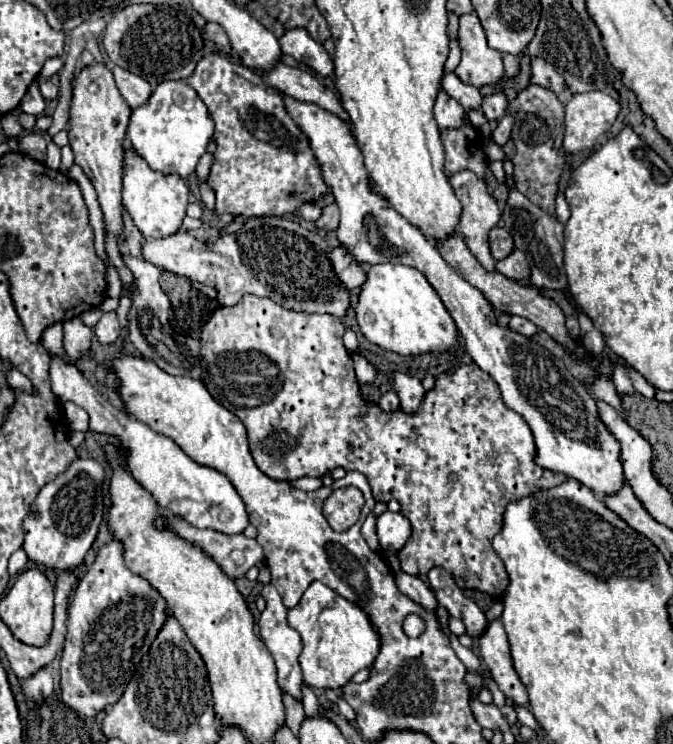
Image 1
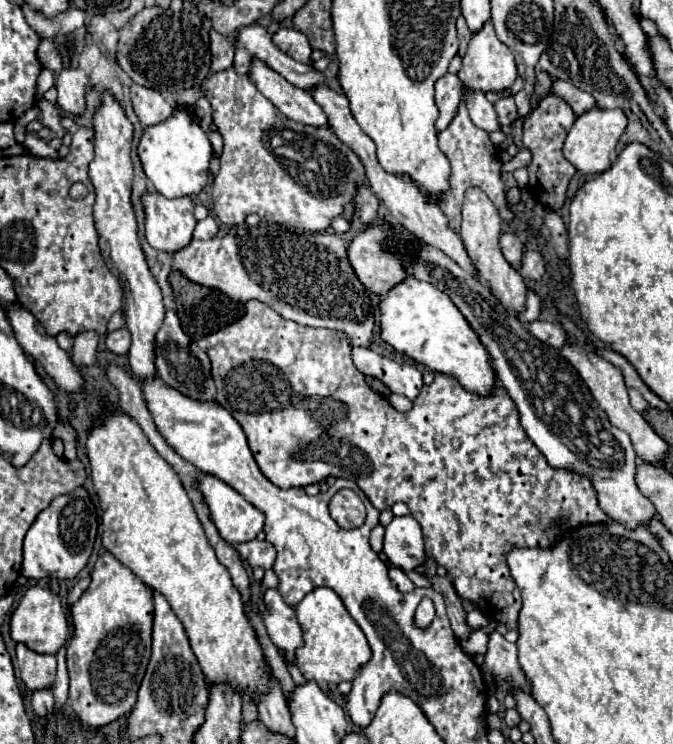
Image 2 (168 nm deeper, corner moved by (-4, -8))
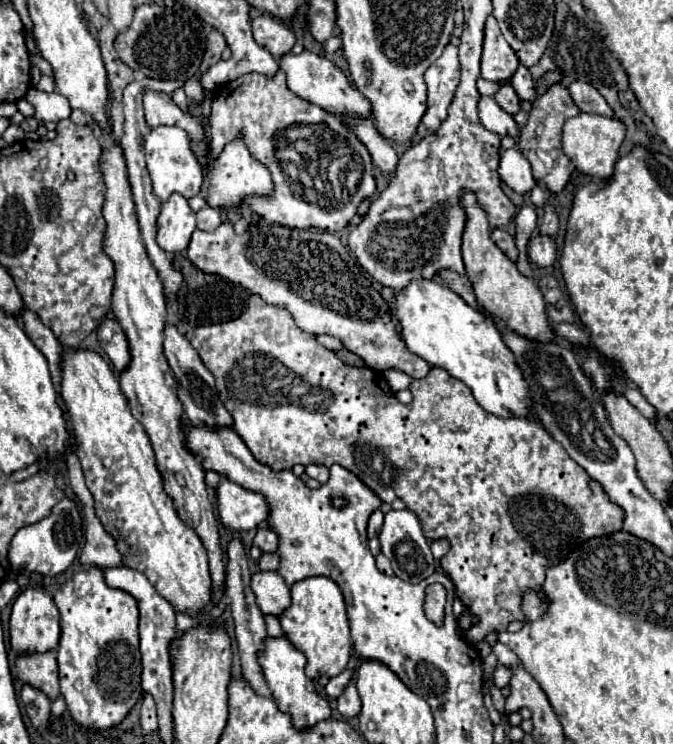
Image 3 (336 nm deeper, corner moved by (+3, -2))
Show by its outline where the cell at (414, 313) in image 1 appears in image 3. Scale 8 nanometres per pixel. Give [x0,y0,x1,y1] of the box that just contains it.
[395,278,531,418]

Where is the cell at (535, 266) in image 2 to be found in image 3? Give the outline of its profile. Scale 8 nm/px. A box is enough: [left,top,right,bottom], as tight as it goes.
[527,234,557,268]

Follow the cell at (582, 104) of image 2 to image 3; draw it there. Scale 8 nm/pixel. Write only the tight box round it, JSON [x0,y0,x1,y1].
[569,82,613,116]

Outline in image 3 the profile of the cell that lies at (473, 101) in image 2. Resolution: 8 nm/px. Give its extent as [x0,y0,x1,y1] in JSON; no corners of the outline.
[479,96,519,138]

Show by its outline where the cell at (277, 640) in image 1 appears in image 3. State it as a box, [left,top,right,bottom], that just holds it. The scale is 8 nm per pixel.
[251,572,291,616]

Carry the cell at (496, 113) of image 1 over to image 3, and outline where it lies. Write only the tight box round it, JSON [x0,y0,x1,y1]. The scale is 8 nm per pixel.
[495,84,519,114]

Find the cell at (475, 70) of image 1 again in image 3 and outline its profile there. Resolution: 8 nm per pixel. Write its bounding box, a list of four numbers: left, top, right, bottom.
[481,16,519,82]

